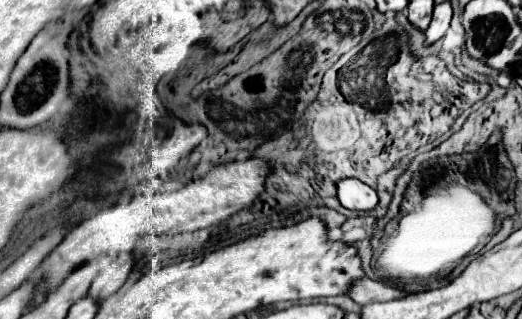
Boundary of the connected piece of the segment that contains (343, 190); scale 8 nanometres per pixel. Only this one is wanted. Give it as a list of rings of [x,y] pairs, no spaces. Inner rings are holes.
[[[342,178],[340,182],[336,182],[336,192],[338,192],[336,194],[338,200],[348,210],[370,212],[378,204],[376,190],[356,178]]]

